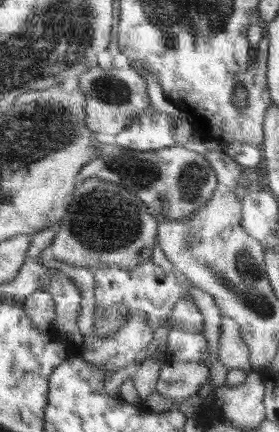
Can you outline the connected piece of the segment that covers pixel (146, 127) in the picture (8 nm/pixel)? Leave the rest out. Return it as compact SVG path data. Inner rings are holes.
M151 73L144 76L144 81L150 98L150 106L143 113L140 113L137 123L125 127L115 135L115 144L141 151L157 150L179 144L188 146L189 140L192 140L193 136L197 134L191 122L168 99L159 81L156 81L156 78Z

